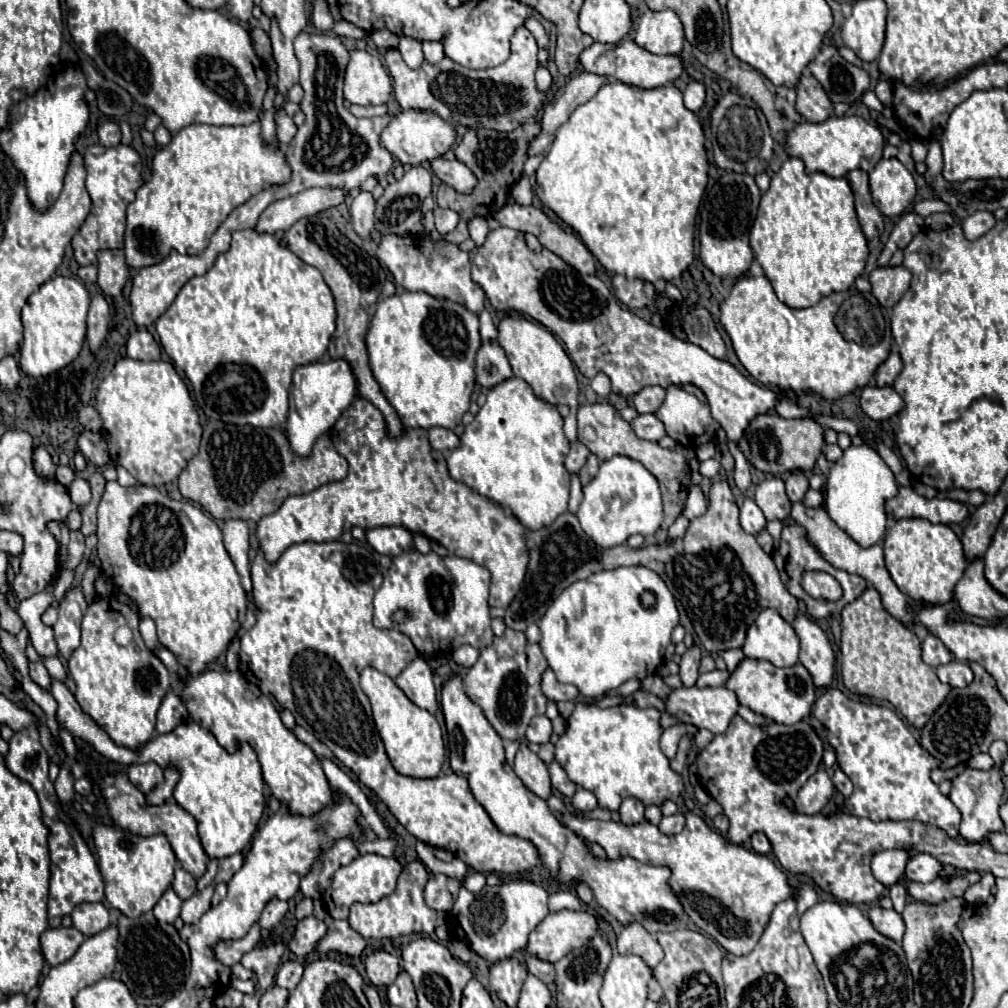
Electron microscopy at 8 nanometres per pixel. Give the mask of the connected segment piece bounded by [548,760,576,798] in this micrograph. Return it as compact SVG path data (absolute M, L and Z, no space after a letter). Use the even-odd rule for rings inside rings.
M554 760L554 762L548 766L548 770L550 770L552 786L554 786L560 794L564 794L564 796L572 798L572 796L574 796L574 792L576 792L576 784L574 784L574 782L570 782L570 778L568 778L568 776L566 776L566 772L562 770L562 766Z

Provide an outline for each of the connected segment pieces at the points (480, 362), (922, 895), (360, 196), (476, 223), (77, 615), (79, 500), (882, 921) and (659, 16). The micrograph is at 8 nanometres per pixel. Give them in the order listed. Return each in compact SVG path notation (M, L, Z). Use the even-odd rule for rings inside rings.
M498 340L482 342L480 350L476 352L476 382L484 388L492 388L508 378L512 378L512 368L504 354L504 348Z
M970 872L966 876L954 876L950 878L950 882L946 882L944 878L938 878L930 884L922 884L922 882L910 882L908 884L908 894L918 900L918 902L926 902L926 904L940 904L948 898L960 898L964 894L964 890L978 882L980 874Z
M358 192L352 200L352 206L350 206L350 212L354 212L352 224L354 224L356 234L362 240L370 240L374 234L374 204L376 202L372 194L368 192Z
M474 218L474 220L468 224L468 230L470 230L470 238L476 242L478 248L484 244L484 240L486 240L486 236L488 236L488 232L490 232L490 228L488 228L488 224L486 224L484 218Z
M80 584L76 588L72 588L64 602L58 608L58 620L54 624L54 636L58 642L58 654L68 660L72 656L72 652L80 646L80 620L84 616L84 592L80 588Z
M76 476L76 478L74 478L74 482L70 484L68 492L70 492L72 502L74 502L74 504L78 504L78 506L86 506L86 504L90 502L90 498L92 498L88 482L86 482L84 478L80 478L80 476Z
M872 906L868 914L870 914L872 926L876 926L876 930L880 930L880 934L884 934L886 938L892 938L898 944L902 942L904 922L896 910L884 910L880 906Z
M672 10L642 12L634 42L652 54L680 54L684 44L682 22Z

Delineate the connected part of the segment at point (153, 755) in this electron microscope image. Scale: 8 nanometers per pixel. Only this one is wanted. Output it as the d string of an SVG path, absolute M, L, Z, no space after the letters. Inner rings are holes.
M52 680L52 696L58 702L58 722L74 736L92 744L104 758L118 764L143 764L154 761L161 768L172 762L180 770L180 782L174 788L176 802L198 822L198 834L208 858L226 858L242 852L252 840L264 812L264 780L260 762L250 746L242 746L236 754L228 754L216 738L200 724L188 720L176 726L172 734L156 736L138 752L116 746L102 728L98 728L78 706L72 692L60 680ZM178 744L178 746L176 746ZM178 748L178 750L176 750Z

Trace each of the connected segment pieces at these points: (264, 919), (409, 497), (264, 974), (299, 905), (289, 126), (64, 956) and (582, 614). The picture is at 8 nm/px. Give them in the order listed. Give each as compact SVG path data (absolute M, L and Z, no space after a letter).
M272 898L272 900L266 904L266 908L264 908L264 912L262 912L260 920L258 920L260 928L264 928L264 930L274 930L274 928L284 920L286 912L288 912L288 902L278 900L278 898Z
M356 398L348 410L338 418L334 424L336 434L336 450L348 460L350 470L348 476L340 482L324 484L310 494L304 496L290 496L274 514L260 518L256 524L256 540L258 548L268 562L276 562L280 554L298 542L330 542L338 540L344 530L354 526L360 528L376 528L376 526L402 526L410 532L418 532L442 544L450 554L464 556L476 564L482 564L492 574L490 586L490 606L508 608L514 600L516 592L522 586L526 566L528 566L528 548L524 544L524 526L508 518L500 508L496 508L490 500L476 494L472 488L464 486L450 478L442 452L434 450L428 444L428 432L422 428L406 428L400 438L390 438L386 434L384 416L378 408L374 408L368 400Z
M276 938L272 944L262 946L262 948L254 948L252 952L244 954L244 958L240 960L240 964L244 968L248 968L248 970L254 970L258 986L262 990L268 990L274 984L276 970L280 966L282 956L284 956L286 950L288 950L286 944L280 938Z
M300 898L294 904L294 916L296 916L296 920L302 920L302 918L306 918L310 914L312 914L312 900L310 898Z
M280 110L280 112L276 114L276 126L278 126L278 128L276 128L276 130L278 130L278 140L280 140L282 144L292 142L292 138L296 136L296 124L294 124L292 118L286 116L284 110Z
M60 926L60 928L48 928L42 934L40 942L42 942L42 952L44 952L46 962L50 966L58 966L66 962L68 958L72 958L72 954L84 942L84 936L76 928Z
M620 566L570 584L552 602L538 624L542 632L540 648L560 682L576 686L582 696L594 700L620 688L630 678L642 678L646 672L658 670L676 624L678 610L664 580L646 566Z

